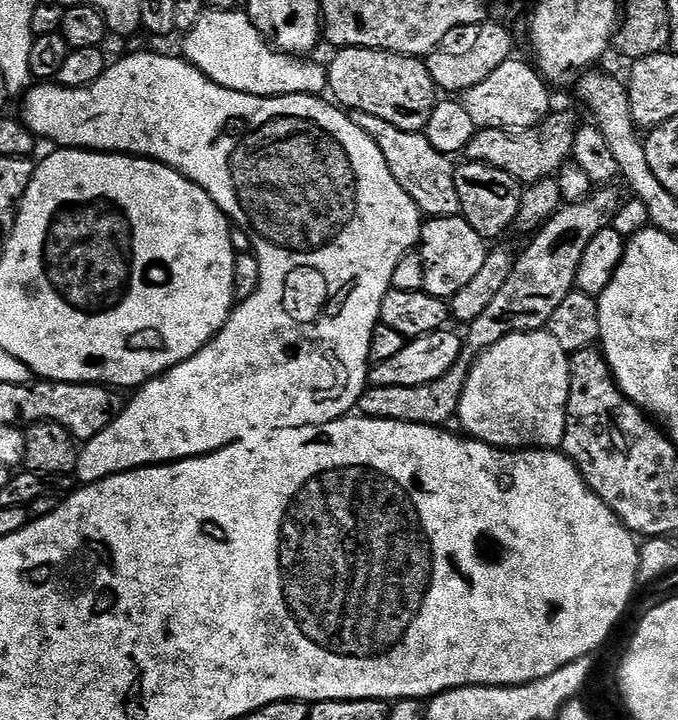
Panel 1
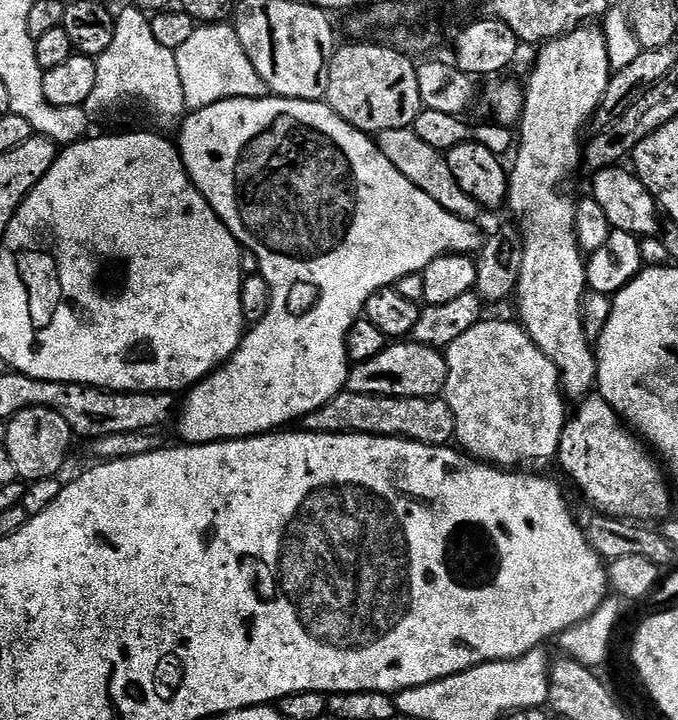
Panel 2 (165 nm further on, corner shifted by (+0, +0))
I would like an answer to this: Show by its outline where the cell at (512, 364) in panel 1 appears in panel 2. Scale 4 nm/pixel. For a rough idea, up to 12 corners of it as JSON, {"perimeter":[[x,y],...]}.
{"perimeter":[[519,323],[446,349],[459,447],[493,466],[559,453],[560,372]]}

